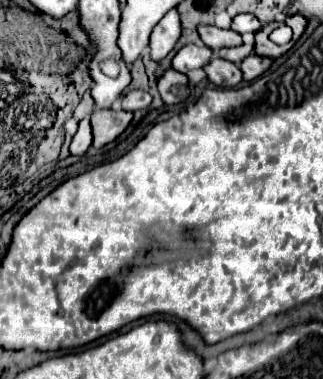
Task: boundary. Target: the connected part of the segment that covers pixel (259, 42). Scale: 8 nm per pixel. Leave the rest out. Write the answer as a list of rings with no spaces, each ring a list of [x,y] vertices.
[[[266,26],[256,33],[254,53],[256,53],[256,55],[264,55],[264,57],[270,57],[270,59],[276,59],[276,57],[284,55],[292,45],[274,45],[274,43],[268,39],[268,29],[272,29],[272,27]]]

